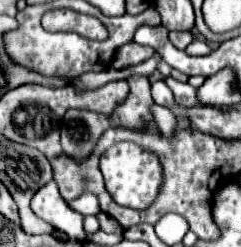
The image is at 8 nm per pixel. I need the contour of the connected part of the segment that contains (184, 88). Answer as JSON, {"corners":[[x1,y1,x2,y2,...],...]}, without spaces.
{"corners":[[173,77,165,79,165,83,171,87,173,95,175,95,175,101,183,107,213,107,213,105,199,105,199,99,197,99,197,89,191,87,189,83,179,83,175,81]]}

